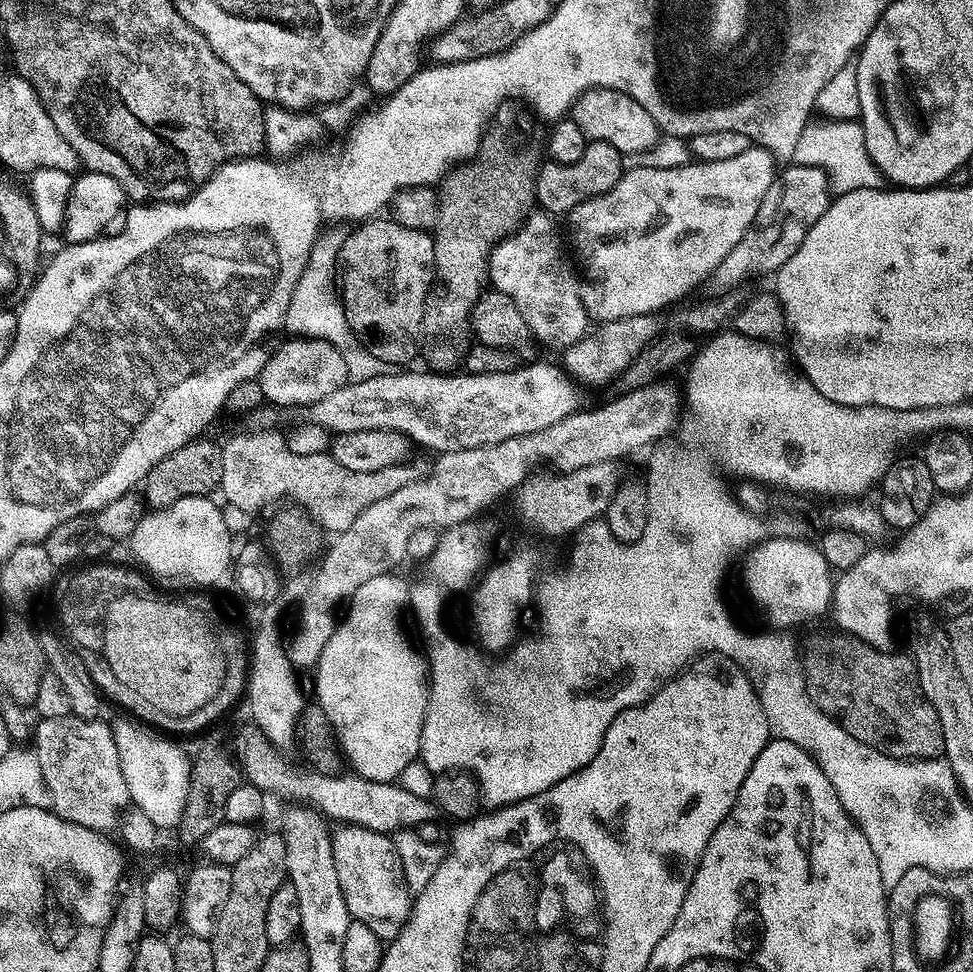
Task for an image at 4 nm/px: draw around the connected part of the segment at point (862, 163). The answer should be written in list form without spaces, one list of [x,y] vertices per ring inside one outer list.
[[[831,120],[822,124],[809,123],[794,146],[791,159],[798,164],[820,168],[828,175],[831,187],[837,193],[863,188],[881,187],[882,177],[874,166],[864,145],[864,128],[856,120]]]

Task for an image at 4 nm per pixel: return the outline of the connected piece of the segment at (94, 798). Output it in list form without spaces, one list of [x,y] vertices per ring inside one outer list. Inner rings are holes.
[[[73,715],[37,719],[30,736],[30,744],[36,747],[34,757],[48,792],[47,807],[58,819],[93,834],[105,834],[111,828],[113,831],[130,804],[118,747],[111,727],[102,721],[100,718],[85,720]]]

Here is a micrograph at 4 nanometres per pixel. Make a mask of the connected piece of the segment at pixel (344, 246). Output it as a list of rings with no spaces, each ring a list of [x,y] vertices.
[[[368,218],[345,238],[340,244],[340,268],[338,264],[338,295],[340,302],[344,306],[344,313],[348,319],[348,325],[352,328],[352,333],[360,339],[360,345],[366,349],[375,360],[384,361],[388,366],[404,366],[407,360],[412,360],[416,355],[421,355],[422,341],[425,339],[424,322],[425,309],[428,307],[430,293],[434,288],[436,278],[436,263],[434,262],[434,239],[429,233],[422,230],[410,230],[402,226],[398,221],[385,218]]]

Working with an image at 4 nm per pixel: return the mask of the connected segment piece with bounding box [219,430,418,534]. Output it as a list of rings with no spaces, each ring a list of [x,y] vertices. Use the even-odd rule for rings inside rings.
[[[251,431],[247,435],[236,436],[222,444],[224,453],[219,491],[224,492],[227,503],[243,512],[256,514],[259,513],[259,508],[264,508],[267,504],[295,502],[311,513],[321,529],[328,534],[350,530],[350,526],[354,526],[354,520],[368,506],[374,506],[374,502],[394,494],[418,476],[418,472],[408,462],[370,474],[358,474],[338,466],[331,454],[290,454],[288,441],[279,431]]]

